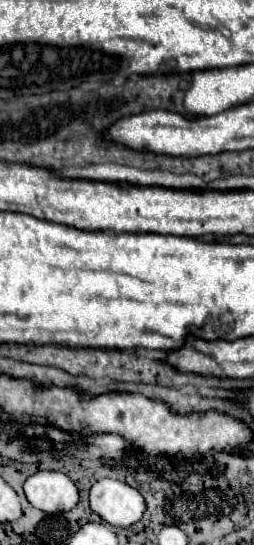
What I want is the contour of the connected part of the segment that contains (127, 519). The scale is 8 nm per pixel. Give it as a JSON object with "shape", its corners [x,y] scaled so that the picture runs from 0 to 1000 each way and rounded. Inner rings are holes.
{"shape":[[[394,879],[354,897],[354,934],[457,967],[512,967],[551,956],[575,927],[567,912],[496,886]]]}

